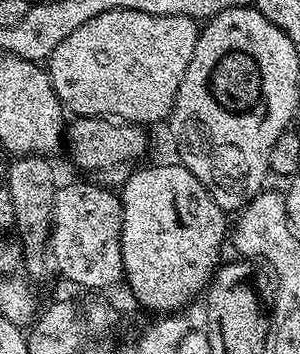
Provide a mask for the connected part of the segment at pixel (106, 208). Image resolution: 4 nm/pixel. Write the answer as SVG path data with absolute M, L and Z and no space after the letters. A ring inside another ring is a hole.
M66 184L54 194L50 254L54 257L57 275L82 288L110 288L113 284L121 285L124 280L122 201L117 191L106 188L98 184Z

